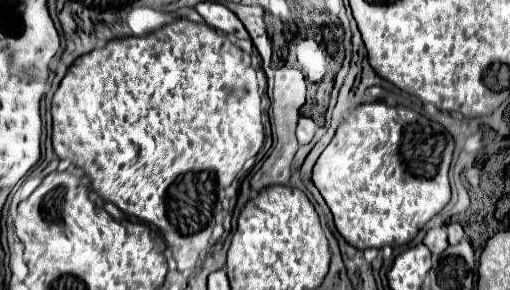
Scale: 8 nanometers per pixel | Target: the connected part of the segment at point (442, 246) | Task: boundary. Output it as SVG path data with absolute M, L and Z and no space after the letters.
M432 228L426 232L424 236L424 244L430 248L432 254L440 254L448 248L448 240L446 240L446 230L444 228Z

